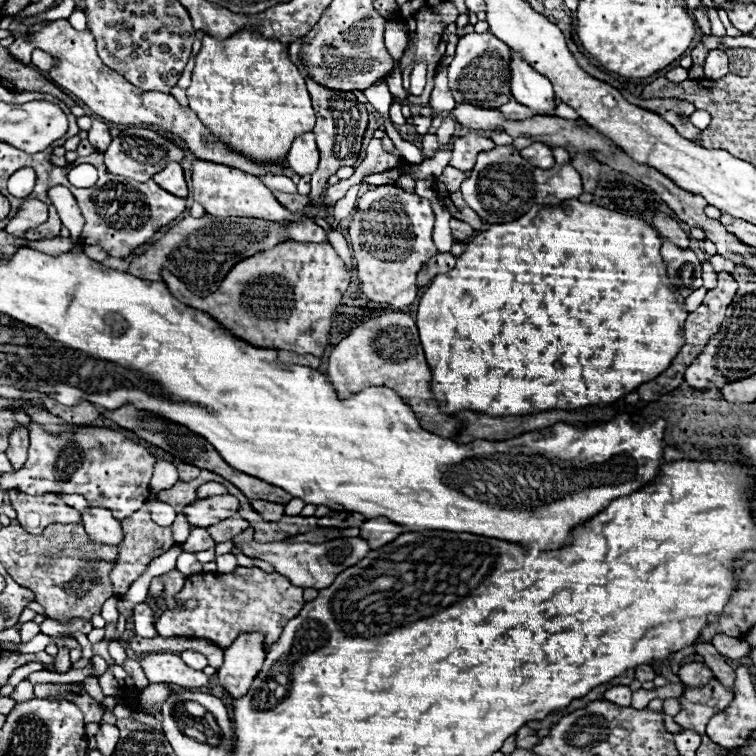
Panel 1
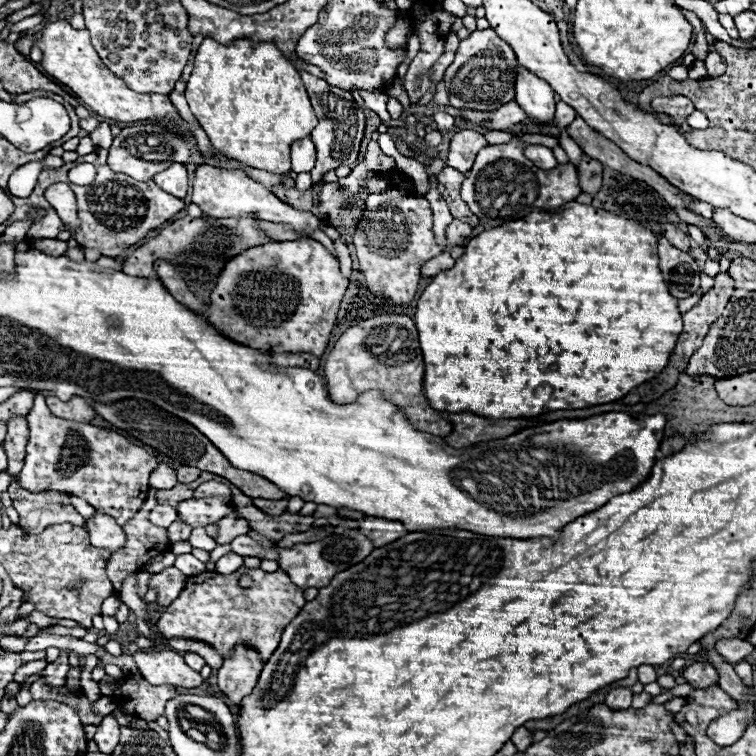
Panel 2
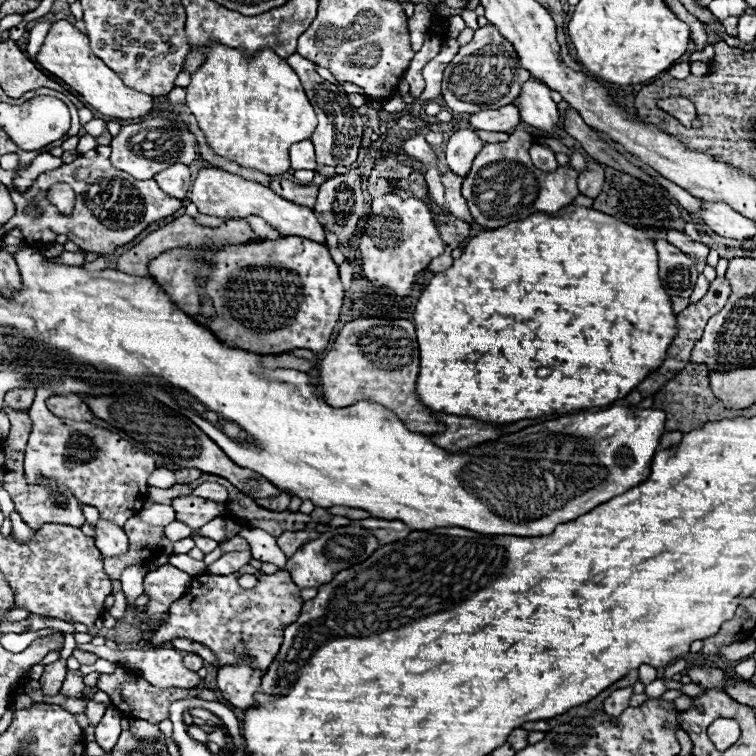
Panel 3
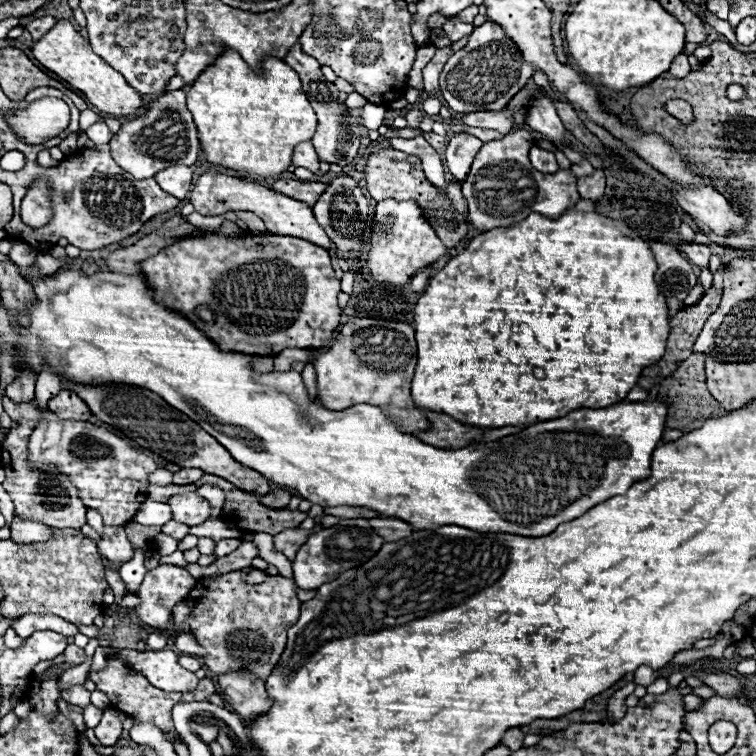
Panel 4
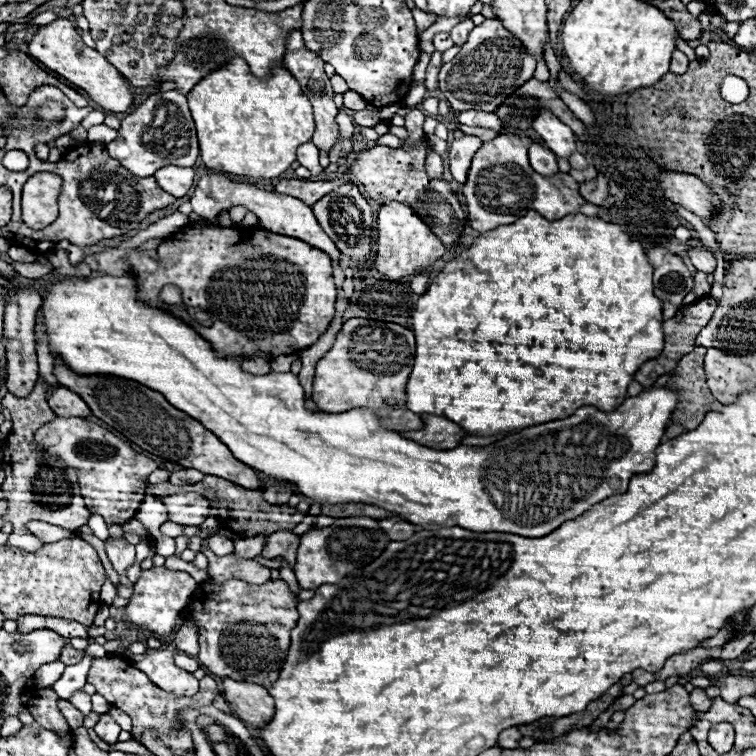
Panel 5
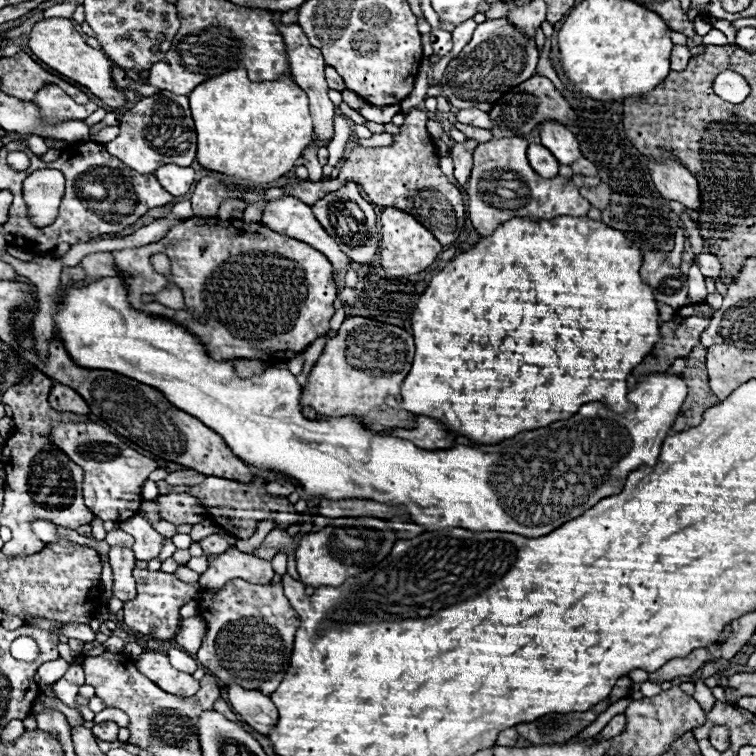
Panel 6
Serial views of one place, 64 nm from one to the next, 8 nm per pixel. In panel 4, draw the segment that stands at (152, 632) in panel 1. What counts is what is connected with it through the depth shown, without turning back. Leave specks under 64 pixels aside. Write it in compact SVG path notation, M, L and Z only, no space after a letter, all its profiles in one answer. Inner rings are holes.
M136 550L134 558L118 570L120 576L122 576L122 580L128 586L136 586L136 584L142 582L142 576L146 574L146 568L142 564L144 564L144 550Z

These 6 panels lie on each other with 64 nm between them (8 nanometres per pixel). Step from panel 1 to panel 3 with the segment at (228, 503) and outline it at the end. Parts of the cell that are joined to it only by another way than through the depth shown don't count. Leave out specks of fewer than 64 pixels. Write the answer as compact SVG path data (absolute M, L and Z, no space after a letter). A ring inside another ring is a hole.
M194 494L180 496L180 498L172 500L172 506L176 510L176 520L188 524L190 528L200 528L206 522L226 514L226 506L224 504L216 504L212 500L198 498Z

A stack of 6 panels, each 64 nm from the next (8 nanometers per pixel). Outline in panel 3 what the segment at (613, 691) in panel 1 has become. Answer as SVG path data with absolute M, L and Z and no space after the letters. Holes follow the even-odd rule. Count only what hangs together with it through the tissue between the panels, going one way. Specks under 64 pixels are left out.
M630 686L612 692L612 694L604 700L604 712L606 712L608 716L620 716L620 714L628 708L628 700L630 700L632 694L633 688Z

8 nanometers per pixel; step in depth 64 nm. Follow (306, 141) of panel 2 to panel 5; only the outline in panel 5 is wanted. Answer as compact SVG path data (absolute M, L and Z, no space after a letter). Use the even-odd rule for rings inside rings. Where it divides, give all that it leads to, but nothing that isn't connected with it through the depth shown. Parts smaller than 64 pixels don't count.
M306 142L298 148L298 162L312 172L312 176L322 174L322 166L318 164L318 148L312 142Z

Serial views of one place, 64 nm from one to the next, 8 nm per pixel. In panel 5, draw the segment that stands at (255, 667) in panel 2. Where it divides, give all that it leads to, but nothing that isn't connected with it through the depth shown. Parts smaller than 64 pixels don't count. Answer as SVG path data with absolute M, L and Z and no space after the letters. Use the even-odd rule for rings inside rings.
M224 678L224 698L232 712L254 728L264 728L274 718L274 698L258 684Z

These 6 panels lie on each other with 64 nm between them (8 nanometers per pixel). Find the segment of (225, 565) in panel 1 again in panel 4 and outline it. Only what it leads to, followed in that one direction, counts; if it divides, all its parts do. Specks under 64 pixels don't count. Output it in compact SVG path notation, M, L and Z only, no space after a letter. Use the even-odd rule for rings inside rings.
M242 540L240 546L224 556L224 558L218 558L216 564L210 564L210 566L198 566L198 564L186 564L184 568L196 578L200 580L202 576L214 576L214 574L226 574L226 572L232 572L232 570L242 570L246 568L254 558L258 556L258 548L254 542L248 542L248 540Z

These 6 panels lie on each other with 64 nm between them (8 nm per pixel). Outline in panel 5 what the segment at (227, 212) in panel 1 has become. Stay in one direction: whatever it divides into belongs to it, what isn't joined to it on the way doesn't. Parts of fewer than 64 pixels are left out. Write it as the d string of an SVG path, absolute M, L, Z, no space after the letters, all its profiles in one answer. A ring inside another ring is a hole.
M206 174L198 180L196 190L190 198L190 204L192 204L194 212L200 218L216 218L222 210L228 210L232 206L246 206L248 210L252 210L260 218L260 222L266 230L270 230L274 234L304 240L304 242L312 244L314 248L326 252L334 262L340 262L340 252L338 252L336 244L322 232L320 224L316 222L316 218L312 214L312 208L308 204L304 204L302 200L298 200L298 198L292 198L292 196L286 196L286 194L272 194L268 190L262 190L262 188L254 186L254 184L230 182L228 178L218 176L218 174Z

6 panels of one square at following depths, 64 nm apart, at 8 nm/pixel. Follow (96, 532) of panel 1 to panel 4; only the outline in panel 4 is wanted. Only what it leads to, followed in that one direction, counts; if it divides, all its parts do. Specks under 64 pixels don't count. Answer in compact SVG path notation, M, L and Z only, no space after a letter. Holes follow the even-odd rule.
M104 528L98 550L114 564L124 564L134 556L134 548L126 538L124 528Z

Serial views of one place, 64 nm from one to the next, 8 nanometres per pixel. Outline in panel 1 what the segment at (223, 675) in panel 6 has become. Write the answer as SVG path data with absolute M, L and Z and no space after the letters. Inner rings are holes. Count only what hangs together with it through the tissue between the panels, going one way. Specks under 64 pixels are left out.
M238 566L230 574L194 574L186 578L184 588L178 592L176 602L196 600L196 608L174 608L166 610L156 620L156 630L164 638L172 636L188 636L188 638L206 638L214 642L218 648L226 650L240 634L260 632L264 636L264 650L272 648L272 644L282 634L282 628L288 620L298 616L302 606L306 604L302 598L302 588L292 586L290 580L282 578L278 572L262 572L260 568L242 568Z

